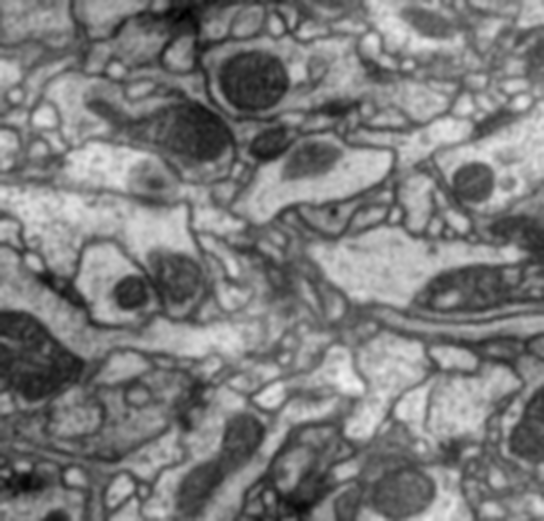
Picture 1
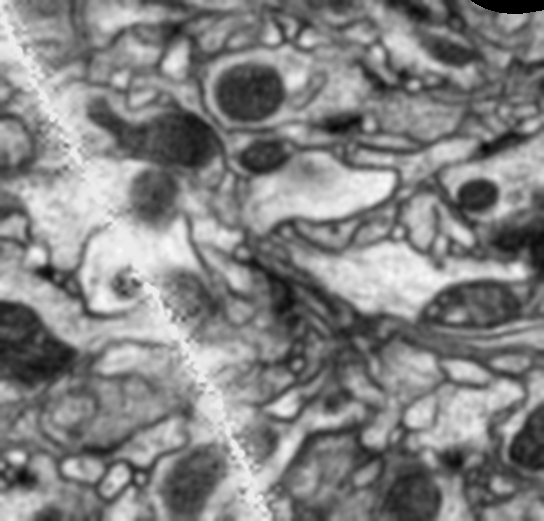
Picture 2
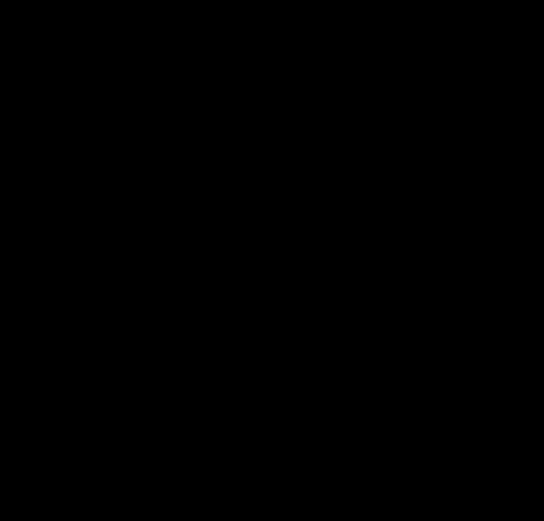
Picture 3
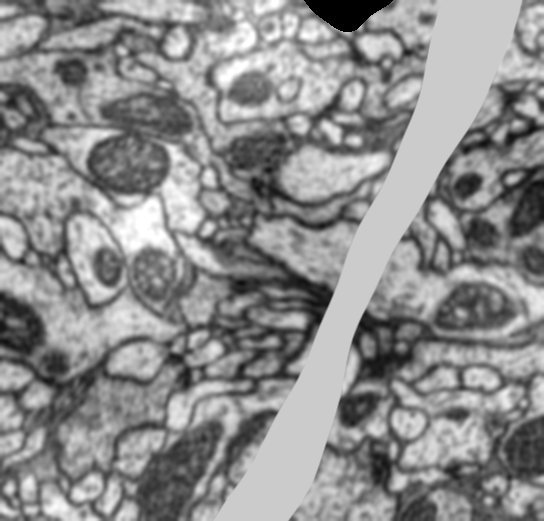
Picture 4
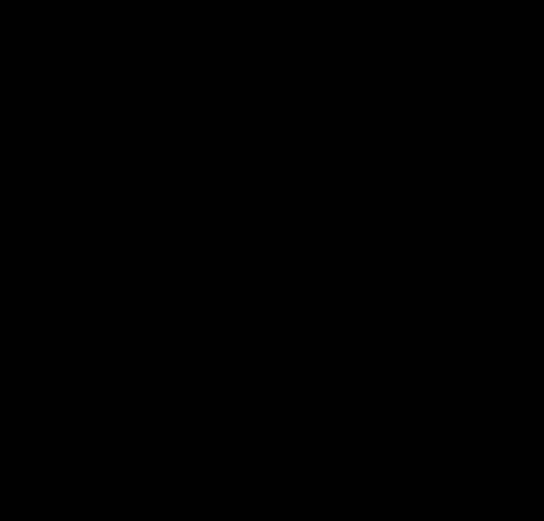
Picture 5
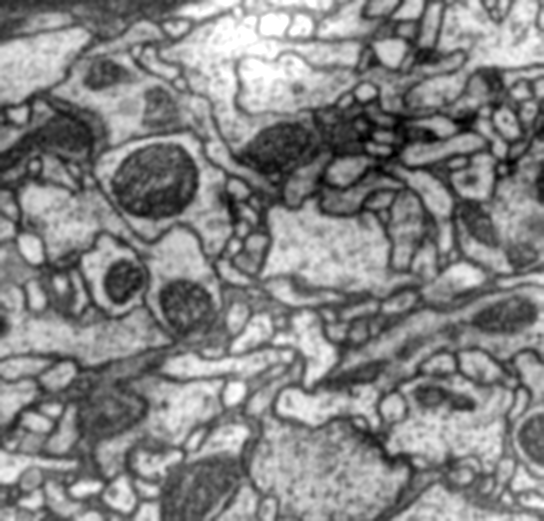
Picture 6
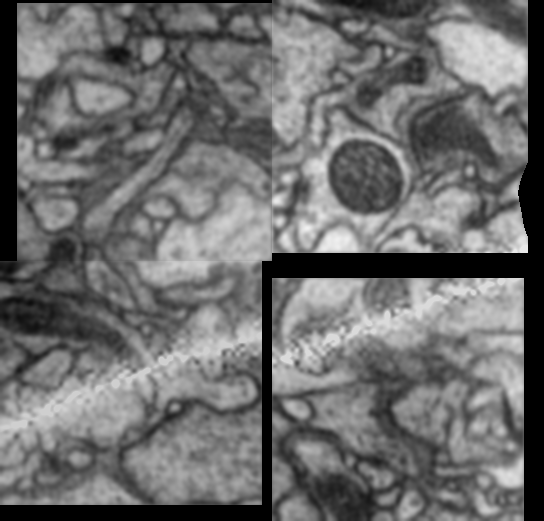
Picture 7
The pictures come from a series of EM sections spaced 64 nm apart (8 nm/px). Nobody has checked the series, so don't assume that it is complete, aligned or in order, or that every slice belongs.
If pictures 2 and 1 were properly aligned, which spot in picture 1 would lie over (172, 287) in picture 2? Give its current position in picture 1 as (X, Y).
(172, 271)

